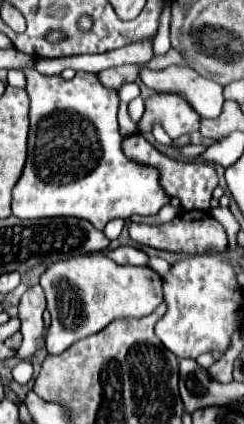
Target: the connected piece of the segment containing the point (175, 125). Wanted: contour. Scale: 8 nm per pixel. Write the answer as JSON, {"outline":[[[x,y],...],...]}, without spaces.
{"outline":[[[153,93],[145,99],[145,113],[137,123],[139,133],[151,133],[155,123],[161,123],[171,139],[199,131],[199,113],[179,93]]]}

